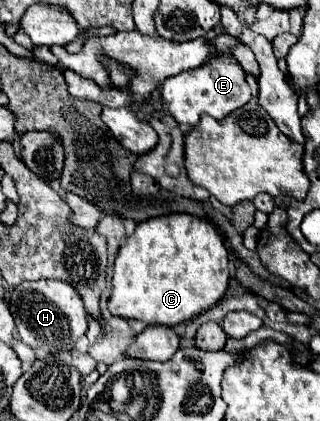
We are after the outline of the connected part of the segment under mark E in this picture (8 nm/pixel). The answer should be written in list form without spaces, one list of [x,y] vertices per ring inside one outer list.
[[[227,33],[223,35],[213,35],[209,39],[209,49],[213,49],[211,57],[197,69],[179,73],[177,77],[169,77],[161,83],[161,95],[167,111],[175,117],[175,121],[183,127],[193,127],[197,125],[199,117],[203,113],[223,119],[231,111],[243,107],[251,99],[251,87],[245,79],[245,71],[237,57],[233,55],[233,49],[239,45],[237,37],[231,37]]]

